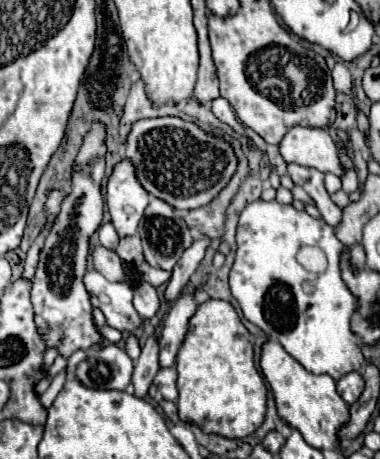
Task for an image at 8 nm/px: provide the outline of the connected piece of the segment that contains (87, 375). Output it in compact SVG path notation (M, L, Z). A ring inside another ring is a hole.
M106 344L102 350L90 352L84 362L78 364L76 376L84 386L104 388L104 390L126 390L132 376L132 360L130 356L116 344Z

